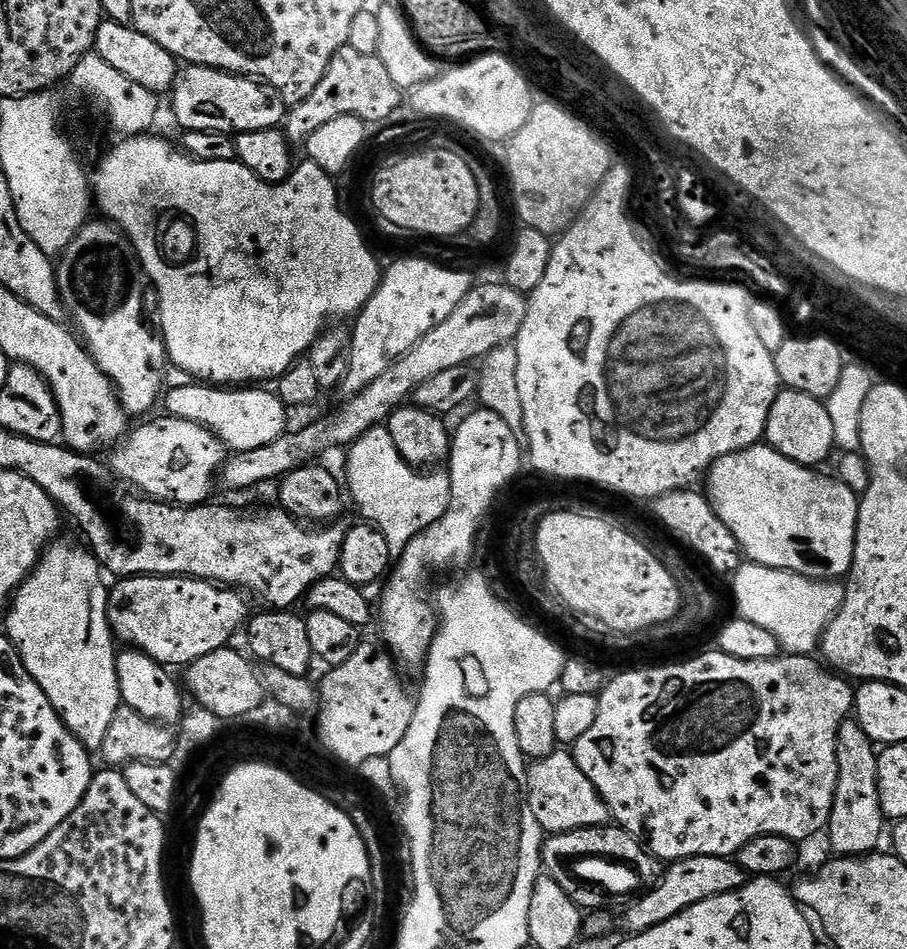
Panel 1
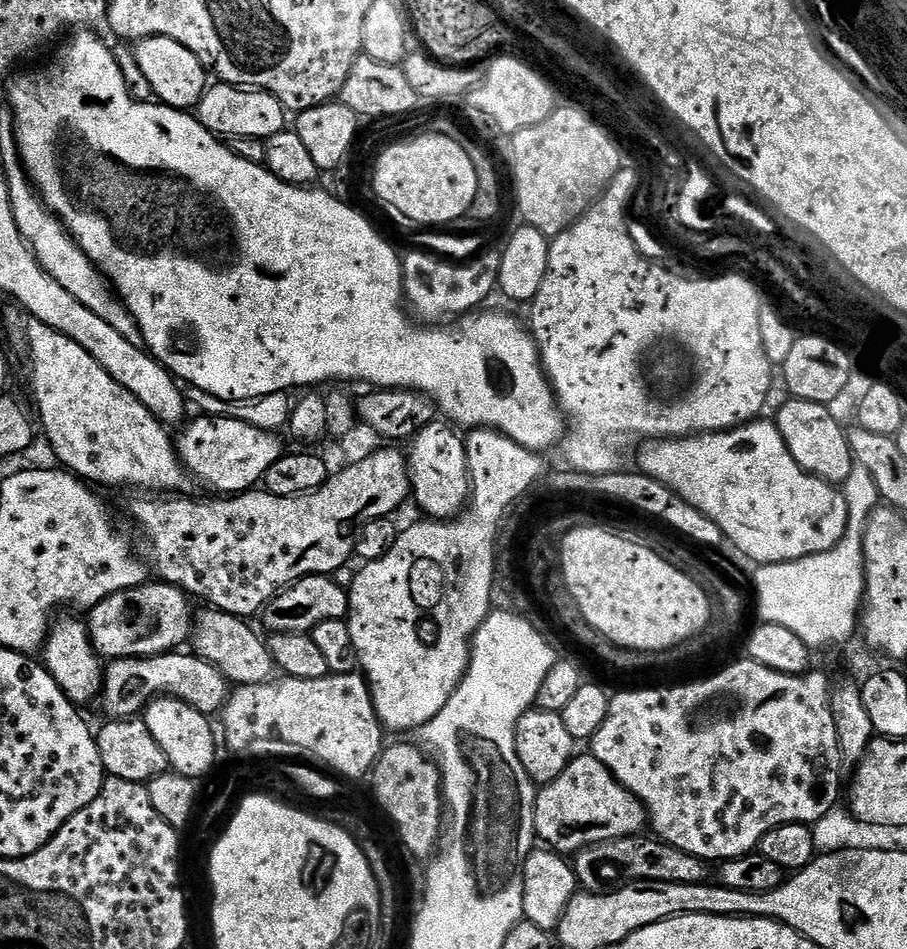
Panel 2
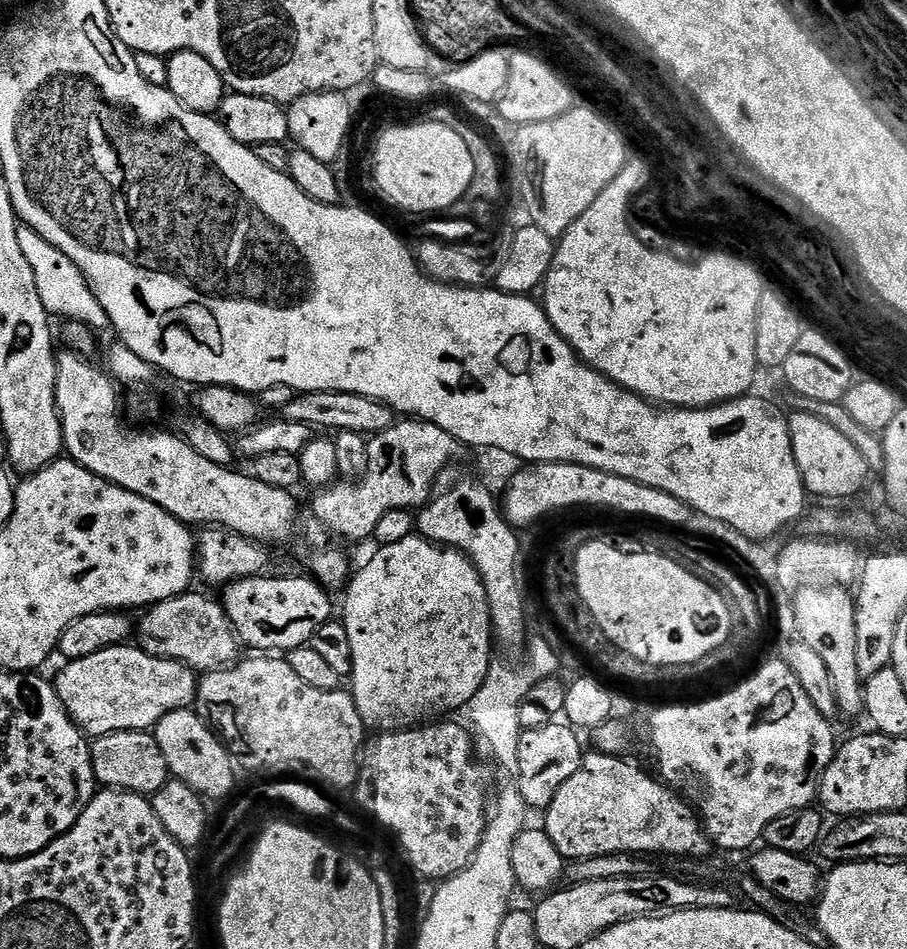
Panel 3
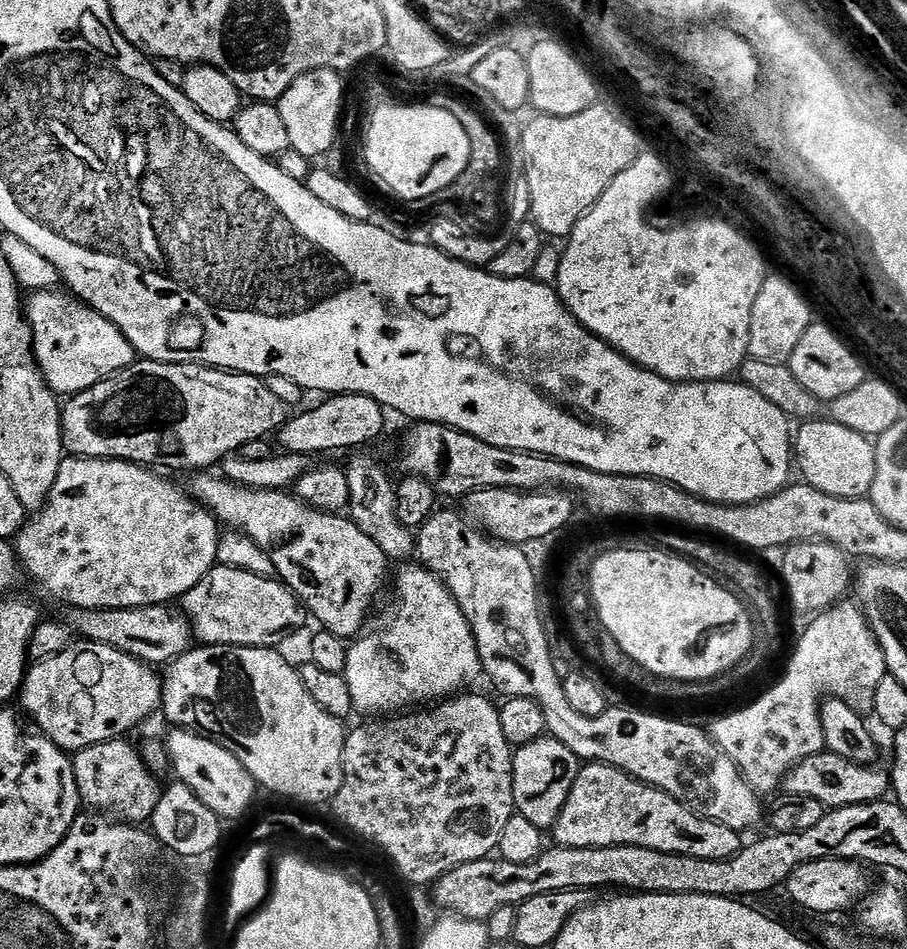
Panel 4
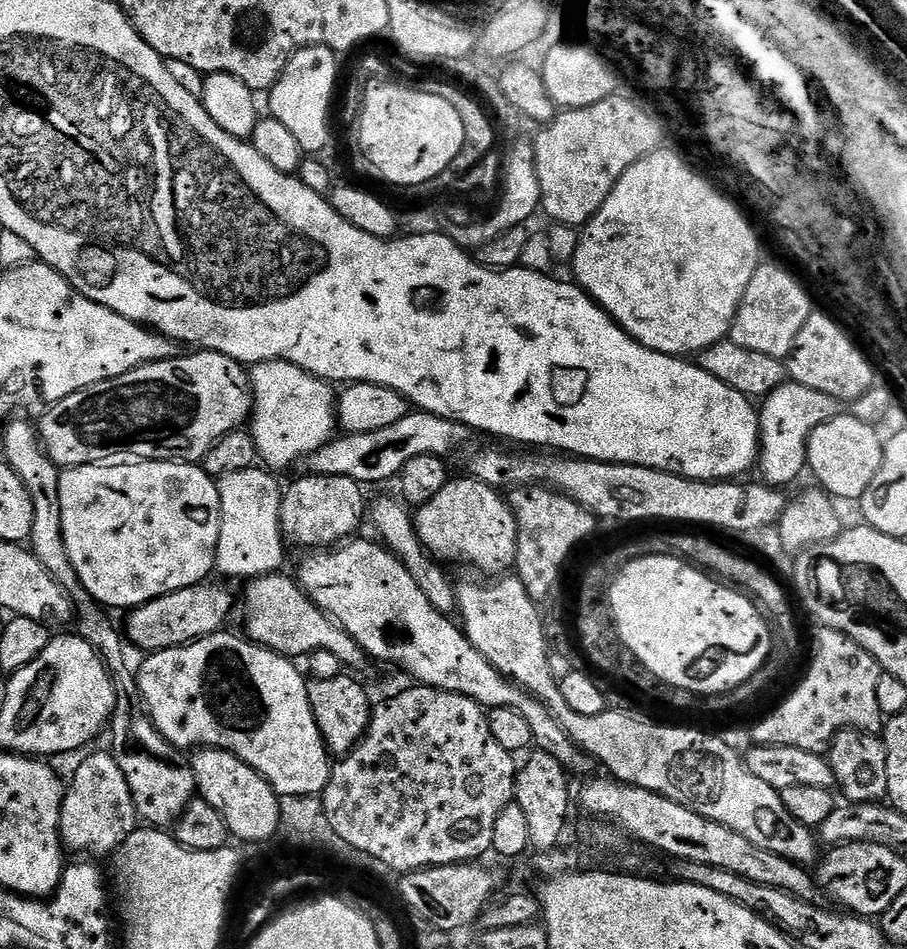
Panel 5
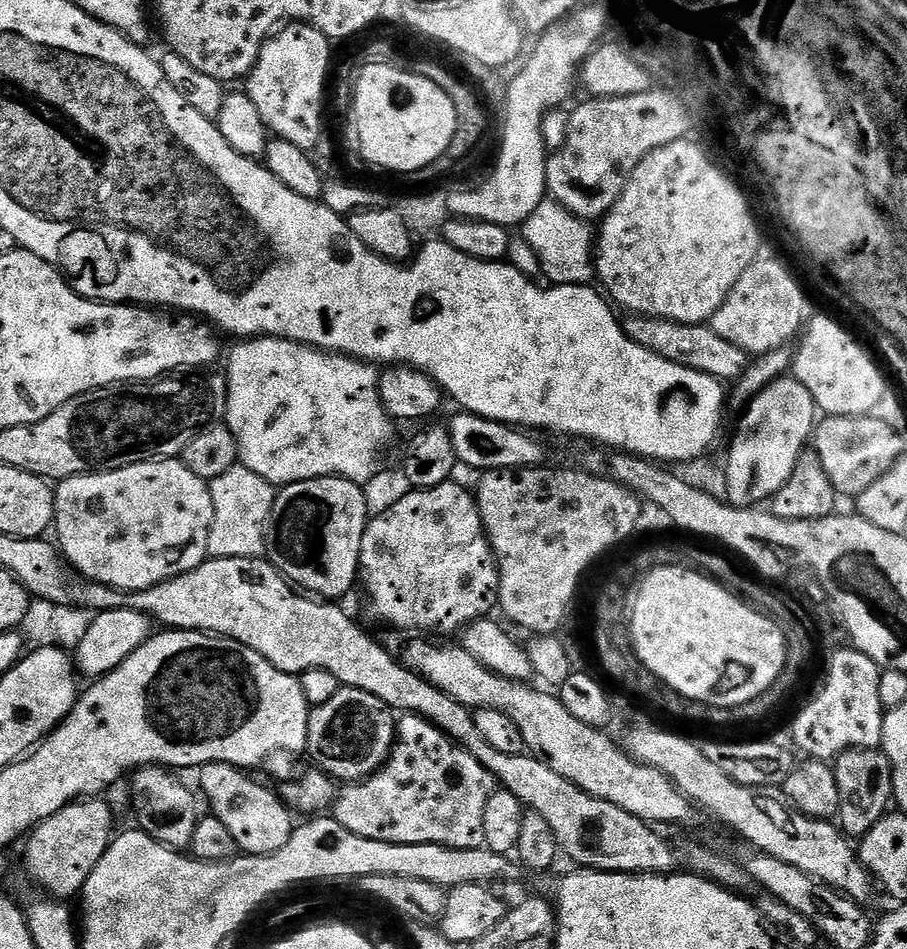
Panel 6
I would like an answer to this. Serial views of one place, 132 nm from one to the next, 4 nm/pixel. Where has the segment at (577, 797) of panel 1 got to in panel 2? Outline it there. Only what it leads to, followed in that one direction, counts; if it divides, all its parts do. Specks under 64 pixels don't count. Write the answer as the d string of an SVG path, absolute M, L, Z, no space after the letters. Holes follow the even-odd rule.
M580 754L558 774L558 778L554 778L554 782L537 791L534 822L537 837L549 849L575 854L591 844L641 835L646 828L646 813L640 799L622 787L596 756Z

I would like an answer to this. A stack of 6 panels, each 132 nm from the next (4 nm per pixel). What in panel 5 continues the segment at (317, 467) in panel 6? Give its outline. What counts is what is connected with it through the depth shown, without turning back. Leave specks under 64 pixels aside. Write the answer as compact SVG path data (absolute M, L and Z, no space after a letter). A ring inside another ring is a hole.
M264 360L261 364L251 365L250 379L252 381L252 415L250 431L256 443L256 455L268 470L288 468L291 464L307 461L308 455L318 450L333 439L334 409L337 397L332 396L333 385L327 380L319 380L306 370L294 366L285 360Z

